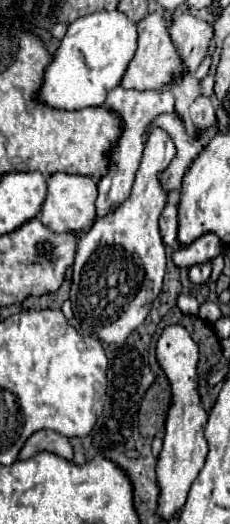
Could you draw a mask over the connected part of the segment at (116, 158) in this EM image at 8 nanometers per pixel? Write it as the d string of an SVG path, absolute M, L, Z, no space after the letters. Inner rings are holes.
M116 87L116 89L112 89L108 93L106 107L114 115L118 115L118 119L122 123L122 131L120 131L118 141L114 143L114 147L108 153L108 173L98 181L96 219L110 215L130 195L130 189L132 189L132 183L134 183L134 175L138 171L140 157L142 157L142 151L144 151L144 133L148 129L148 123L154 121L154 117L158 117L160 113L170 113L174 109L174 95L170 93L170 89L162 89L162 91L134 91L134 89Z

